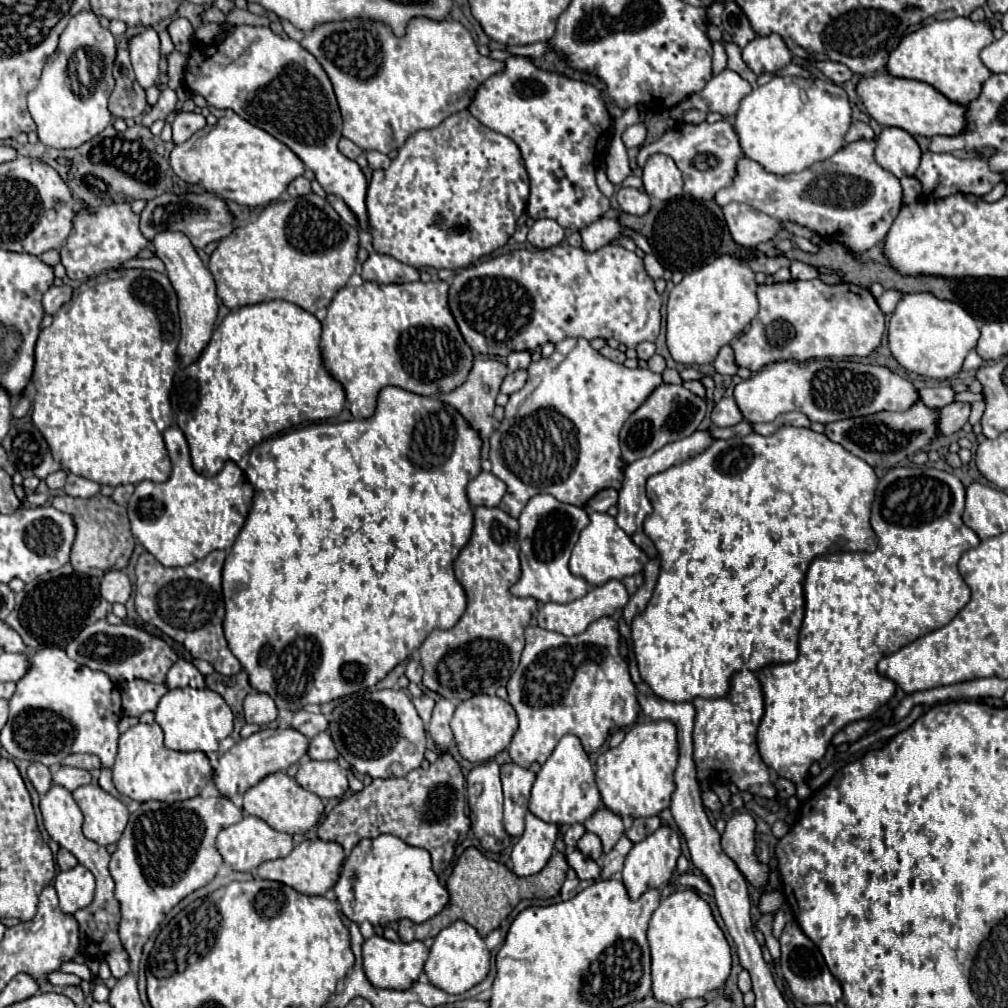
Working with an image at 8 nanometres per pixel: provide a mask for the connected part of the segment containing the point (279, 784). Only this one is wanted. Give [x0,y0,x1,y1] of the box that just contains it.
[243,771,325,835]

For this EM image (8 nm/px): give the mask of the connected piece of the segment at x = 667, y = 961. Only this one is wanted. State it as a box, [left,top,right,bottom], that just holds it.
[647,889,731,1005]

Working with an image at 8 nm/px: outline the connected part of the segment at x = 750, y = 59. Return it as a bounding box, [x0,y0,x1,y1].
[743,33,793,75]

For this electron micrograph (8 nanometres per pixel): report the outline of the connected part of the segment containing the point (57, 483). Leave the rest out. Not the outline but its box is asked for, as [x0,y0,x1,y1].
[45,469,67,491]

